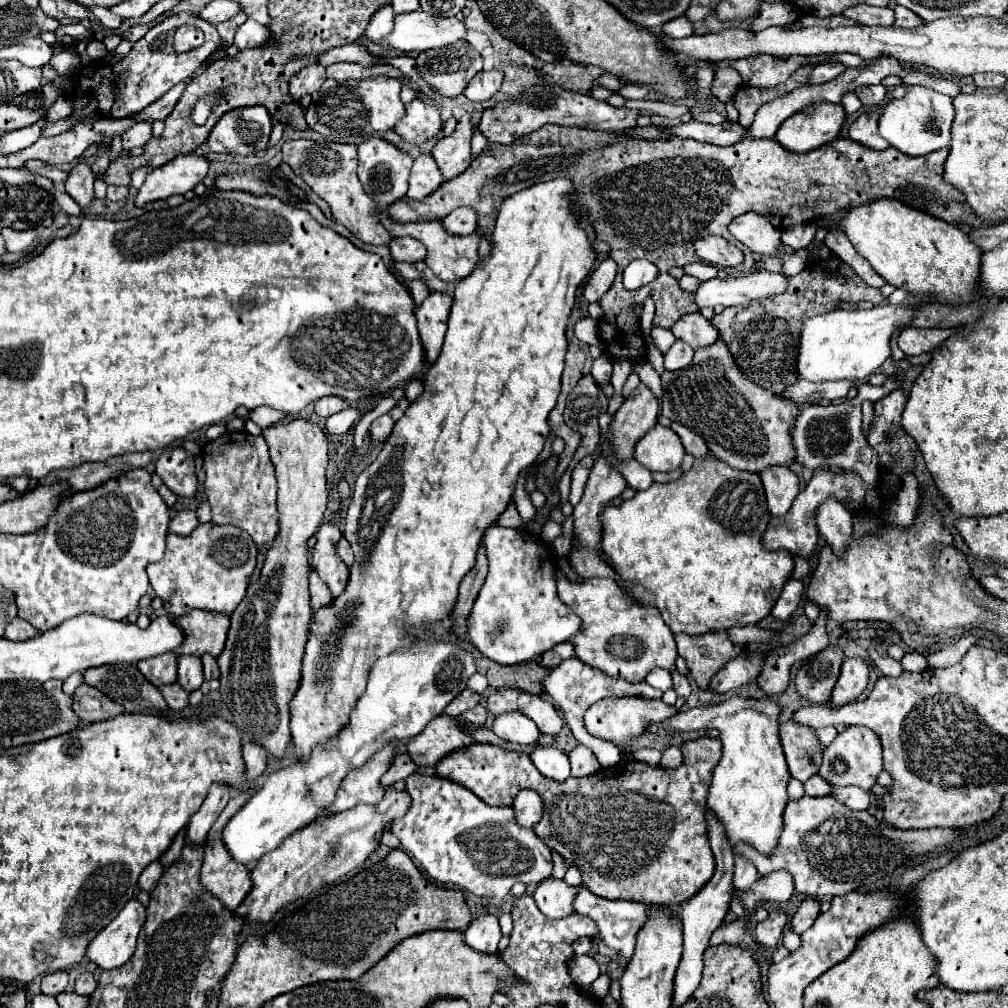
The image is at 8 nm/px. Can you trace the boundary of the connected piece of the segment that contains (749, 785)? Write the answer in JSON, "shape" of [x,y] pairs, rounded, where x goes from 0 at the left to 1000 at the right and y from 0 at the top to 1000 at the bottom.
{"shape":[[[725,690],[719,696],[711,700],[701,702],[686,702],[682,706],[672,706],[668,712],[658,716],[658,720],[646,720],[644,726],[660,726],[660,728],[674,728],[682,726],[682,722],[711,722],[717,736],[717,750],[715,756],[709,762],[707,776],[703,780],[701,800],[713,808],[713,813],[717,815],[725,839],[733,835],[745,835],[753,845],[765,847],[769,841],[769,835],[773,833],[773,823],[777,821],[777,804],[781,798],[781,776],[785,774],[777,740],[773,734],[773,708],[775,700],[767,692],[739,692],[739,690]]]}

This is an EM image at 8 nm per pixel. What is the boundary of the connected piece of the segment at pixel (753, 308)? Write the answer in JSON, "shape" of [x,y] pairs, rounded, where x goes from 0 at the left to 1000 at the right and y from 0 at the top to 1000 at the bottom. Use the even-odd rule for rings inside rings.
{"shape":[[[824,254],[820,258],[805,260],[797,270],[782,275],[781,290],[775,294],[765,294],[761,298],[749,298],[741,304],[719,306],[715,312],[705,315],[705,321],[713,329],[713,335],[721,341],[735,369],[757,383],[769,393],[777,393],[781,383],[791,379],[793,371],[789,367],[789,357],[793,351],[793,331],[801,315],[824,310],[832,300],[854,300],[862,298],[866,302],[876,302],[878,296],[870,286],[860,284],[842,262]]]}

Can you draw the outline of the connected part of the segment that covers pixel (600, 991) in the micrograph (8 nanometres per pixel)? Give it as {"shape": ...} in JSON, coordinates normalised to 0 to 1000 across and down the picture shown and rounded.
{"shape":[[[600,964],[594,966],[594,970],[588,974],[588,986],[592,990],[600,990],[600,986],[604,984],[604,976],[606,976],[606,970]]]}

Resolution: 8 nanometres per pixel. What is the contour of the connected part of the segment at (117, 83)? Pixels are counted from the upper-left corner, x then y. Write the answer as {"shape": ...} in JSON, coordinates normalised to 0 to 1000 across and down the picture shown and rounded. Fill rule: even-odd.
{"shape":[[[186,12],[172,14],[172,16],[164,18],[162,22],[158,22],[156,26],[152,26],[138,42],[134,42],[132,50],[120,62],[116,62],[116,63],[94,62],[94,67],[90,73],[84,73],[82,69],[72,71],[68,75],[68,79],[72,83],[68,97],[78,97],[78,95],[84,95],[88,99],[94,97],[96,109],[108,117],[132,115],[132,113],[140,111],[142,107],[146,107],[148,103],[152,103],[154,99],[158,99],[174,83],[189,77],[189,73],[219,46],[221,46],[221,38],[215,34],[213,26],[201,22],[195,14],[186,14]],[[182,24],[199,28],[203,32],[203,44],[186,54],[174,54],[174,50],[170,50],[170,38],[172,38],[174,30]]]}

